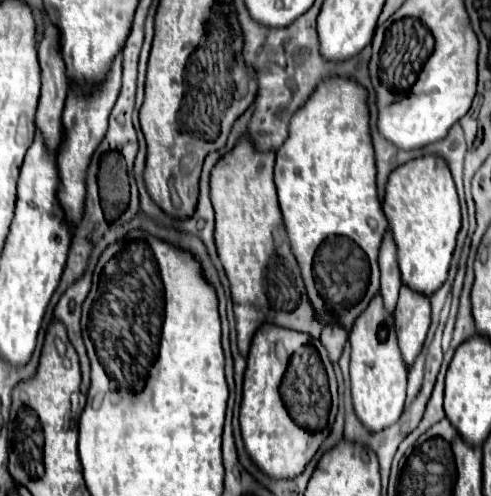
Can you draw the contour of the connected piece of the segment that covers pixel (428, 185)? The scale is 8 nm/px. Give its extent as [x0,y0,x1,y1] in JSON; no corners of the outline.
[383,155,461,295]

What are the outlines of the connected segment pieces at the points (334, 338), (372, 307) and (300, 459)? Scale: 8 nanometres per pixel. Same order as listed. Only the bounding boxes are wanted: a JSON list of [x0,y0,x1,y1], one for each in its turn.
[[321,323,347,363],[349,293,407,431],[241,323,325,479]]

